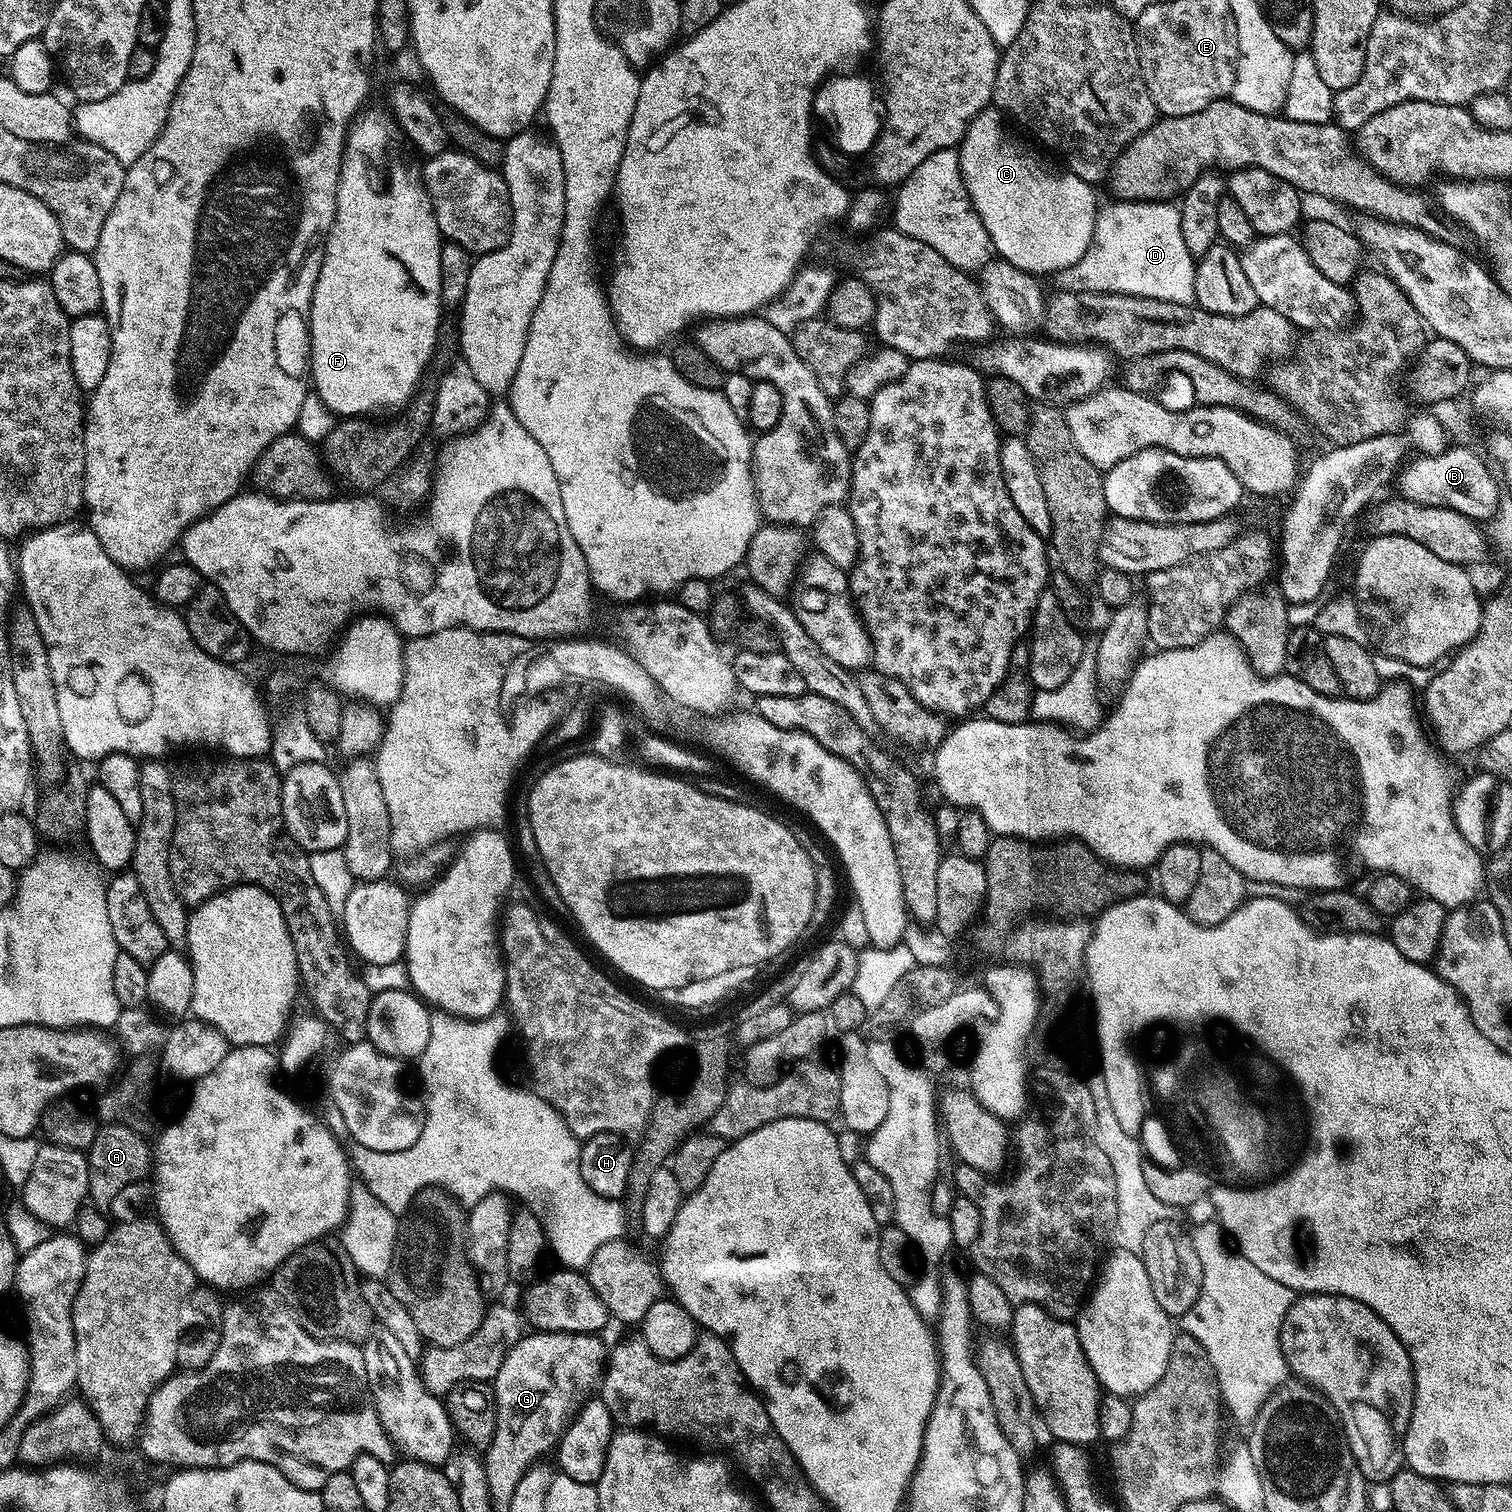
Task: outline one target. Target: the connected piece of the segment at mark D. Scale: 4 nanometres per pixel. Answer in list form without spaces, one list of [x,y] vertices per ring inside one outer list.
[[[1117,201],[1111,203],[1106,207],[1103,205],[1097,211],[1094,234],[1092,235],[1090,246],[1087,247],[1086,254],[1074,266],[1064,267],[1062,271],[1053,275],[1052,280],[1056,284],[1055,289],[1061,292],[1074,293],[1122,293],[1124,296],[1158,298],[1160,301],[1172,301],[1179,304],[1195,303],[1196,258],[1186,250],[1186,242],[1182,237],[1179,207],[1169,201]]]

